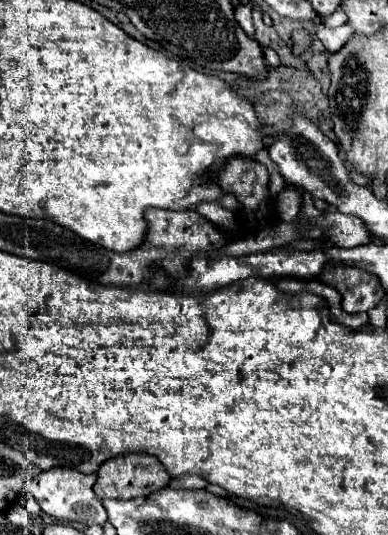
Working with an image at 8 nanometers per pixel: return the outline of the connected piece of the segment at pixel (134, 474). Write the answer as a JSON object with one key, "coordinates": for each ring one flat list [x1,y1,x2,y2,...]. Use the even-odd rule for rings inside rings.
{"coordinates":[[120,455,102,463,102,467,98,469,98,479,94,483,94,493,98,499,136,499,164,489,168,483,170,475,166,479,166,469,152,455]]}

